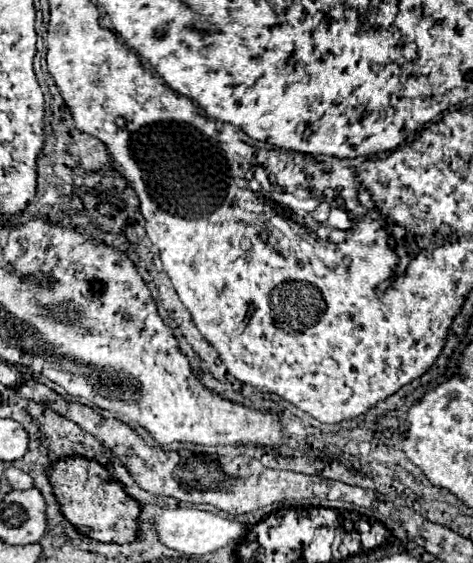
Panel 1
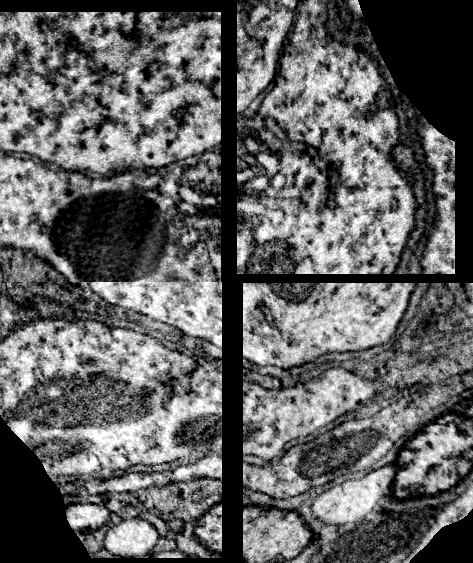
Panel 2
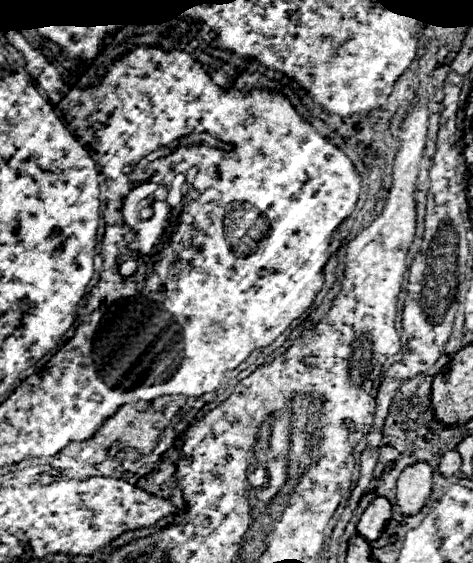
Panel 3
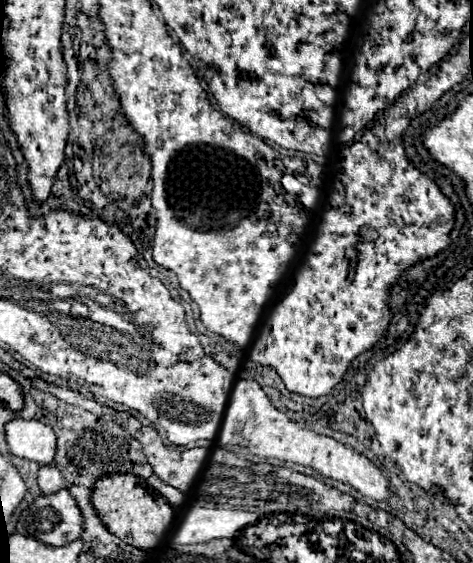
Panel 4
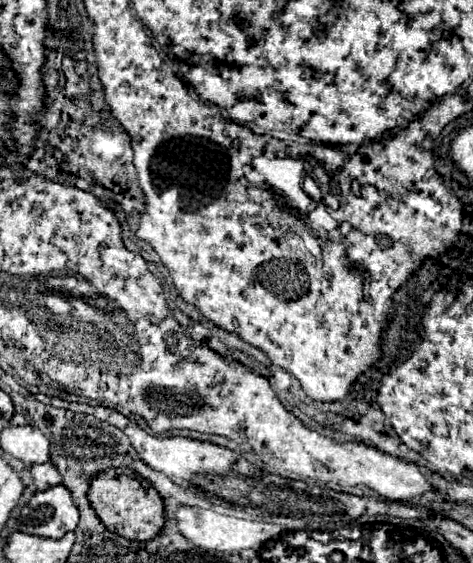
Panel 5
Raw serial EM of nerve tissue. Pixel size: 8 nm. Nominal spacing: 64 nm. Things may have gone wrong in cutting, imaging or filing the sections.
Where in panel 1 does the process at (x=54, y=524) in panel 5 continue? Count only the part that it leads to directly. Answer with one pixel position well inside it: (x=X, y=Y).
(x=20, y=519)

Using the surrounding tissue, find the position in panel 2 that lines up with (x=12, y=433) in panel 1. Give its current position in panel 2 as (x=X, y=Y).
(x=131, y=530)

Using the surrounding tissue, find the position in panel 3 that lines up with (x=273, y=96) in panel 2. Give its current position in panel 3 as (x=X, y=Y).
(x=106, y=155)

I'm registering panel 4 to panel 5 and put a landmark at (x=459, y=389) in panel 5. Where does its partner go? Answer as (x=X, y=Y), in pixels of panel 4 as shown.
(x=439, y=384)

